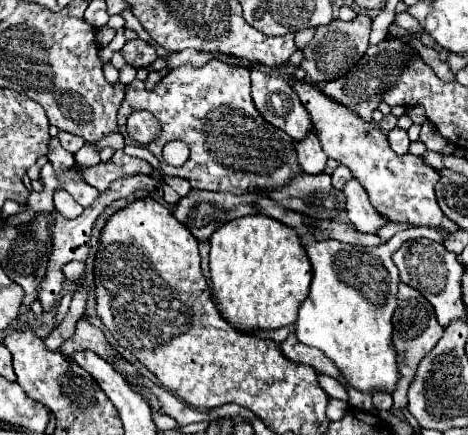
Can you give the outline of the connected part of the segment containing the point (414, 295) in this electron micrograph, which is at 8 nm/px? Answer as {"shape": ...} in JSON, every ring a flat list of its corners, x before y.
{"shape":[[399,284,397,310,393,314,393,342,395,342,395,350,399,354,399,370,401,370,403,378,397,384,397,390,393,392,393,410,407,408,407,390,415,376,415,370,417,370,421,358,425,358,425,354,429,354,433,350,433,346,439,342,441,336,443,336,443,326,439,326,429,300,419,290,415,290,407,284]]}

